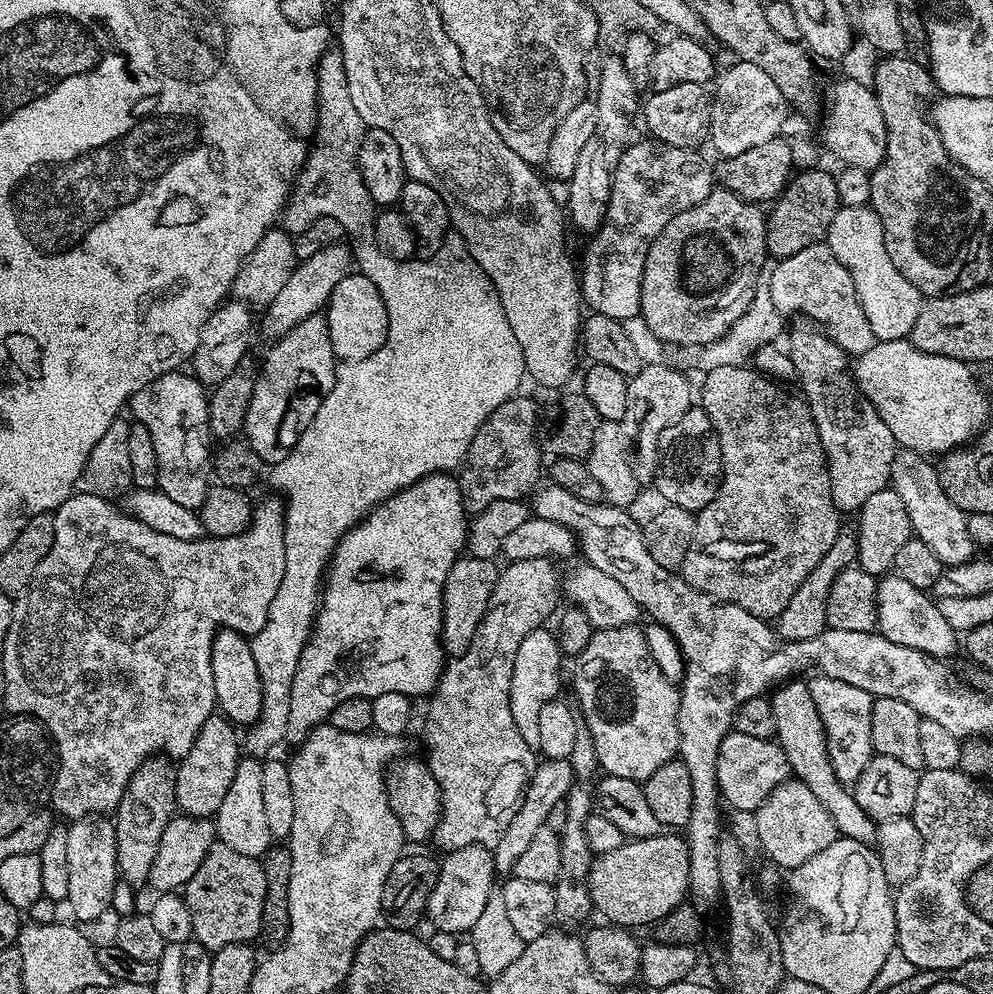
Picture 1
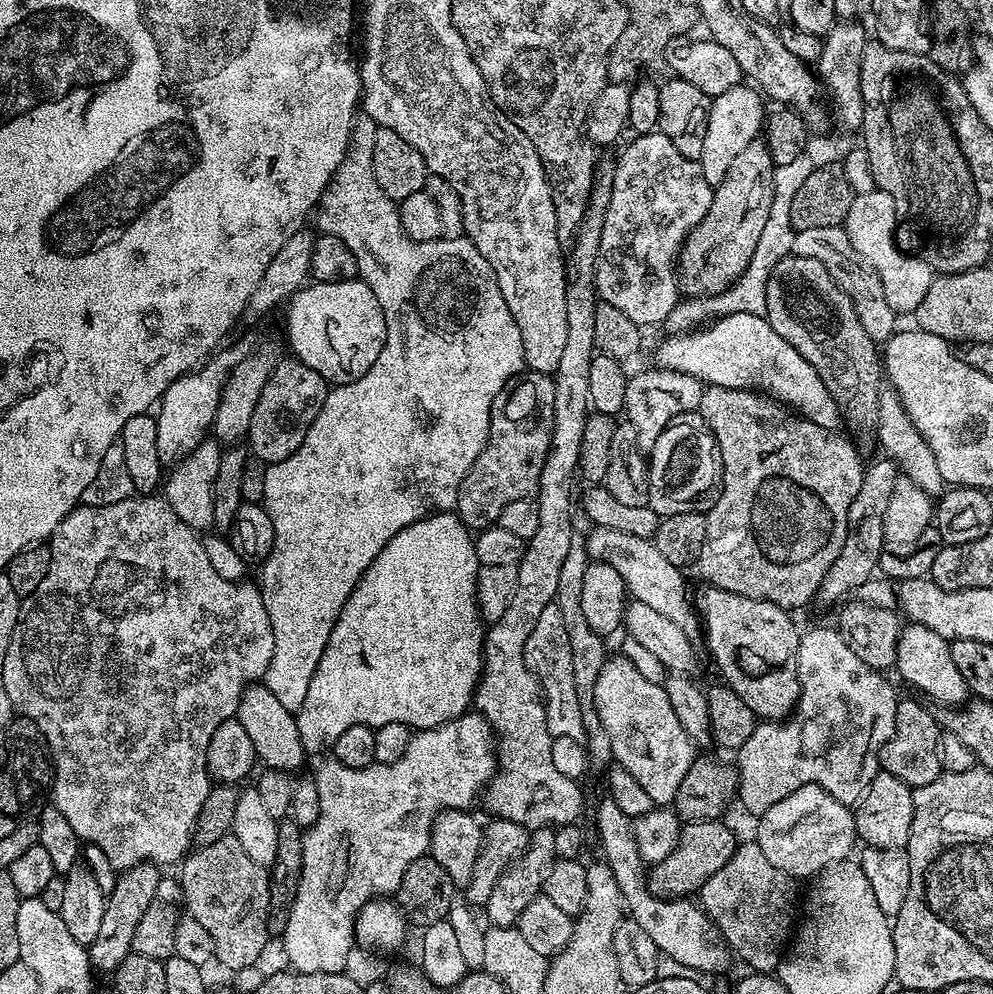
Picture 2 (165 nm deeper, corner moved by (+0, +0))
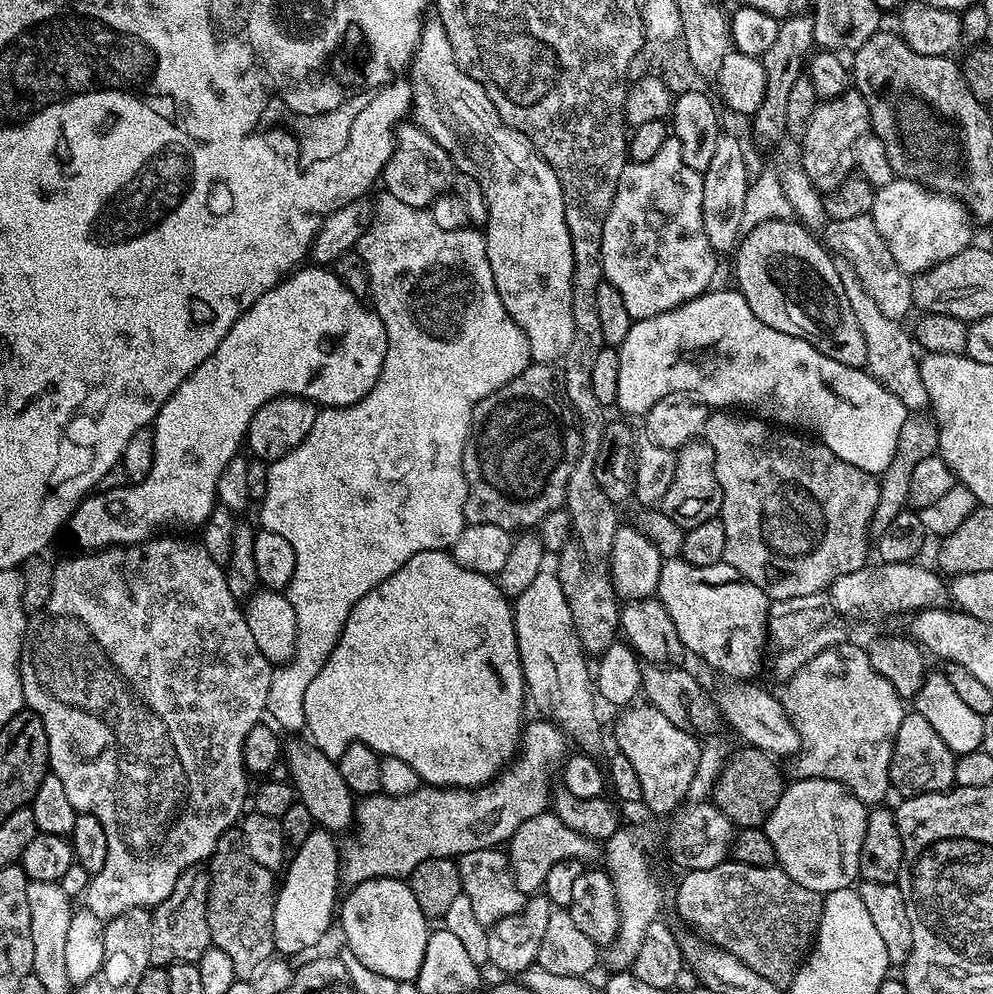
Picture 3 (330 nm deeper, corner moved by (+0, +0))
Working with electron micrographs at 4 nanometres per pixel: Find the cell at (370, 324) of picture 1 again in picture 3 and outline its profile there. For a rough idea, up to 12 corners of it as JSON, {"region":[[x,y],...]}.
{"region":[[324,266],[293,271],[170,394],[154,466],[93,491],[77,549],[199,529],[250,418],[357,404],[386,326]]}

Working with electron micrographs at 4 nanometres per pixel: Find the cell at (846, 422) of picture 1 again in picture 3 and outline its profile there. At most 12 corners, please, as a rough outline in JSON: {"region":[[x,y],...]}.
{"region":[[792,218],[747,229],[735,287],[782,334],[864,368],[836,260]]}

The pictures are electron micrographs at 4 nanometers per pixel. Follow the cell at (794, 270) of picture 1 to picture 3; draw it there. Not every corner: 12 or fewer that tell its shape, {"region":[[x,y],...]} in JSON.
{"region":[[871,215],[828,220],[822,240],[886,318],[913,311],[913,277]]}

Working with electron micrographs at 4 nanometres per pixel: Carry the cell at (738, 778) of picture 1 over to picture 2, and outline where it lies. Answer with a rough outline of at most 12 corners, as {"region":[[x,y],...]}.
{"region":[[835,627],[800,632],[800,697],[735,753],[758,818],[811,784],[859,804],[898,693]]}

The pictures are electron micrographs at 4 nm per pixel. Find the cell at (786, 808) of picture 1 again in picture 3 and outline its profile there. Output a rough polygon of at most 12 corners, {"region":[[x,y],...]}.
{"region":[[796,778],[762,827],[776,864],[827,894],[853,883],[869,809]]}

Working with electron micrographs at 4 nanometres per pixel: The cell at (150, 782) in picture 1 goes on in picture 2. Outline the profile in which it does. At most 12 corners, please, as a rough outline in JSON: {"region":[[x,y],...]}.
{"region":[[151,862],[117,875],[90,945],[93,969],[112,974],[158,890]]}

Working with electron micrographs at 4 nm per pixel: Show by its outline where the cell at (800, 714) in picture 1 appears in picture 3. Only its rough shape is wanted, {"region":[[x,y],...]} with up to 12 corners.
{"region":[[668,558],[656,596],[733,681],[764,656],[770,598],[734,566]]}

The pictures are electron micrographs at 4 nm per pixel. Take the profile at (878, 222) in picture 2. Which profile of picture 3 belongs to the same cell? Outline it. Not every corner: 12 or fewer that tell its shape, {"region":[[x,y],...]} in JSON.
{"region":[[913,180],[875,189],[894,262],[919,274],[973,243],[953,196]]}

